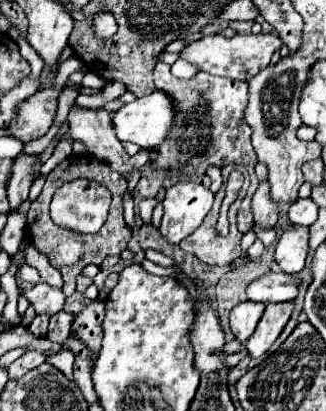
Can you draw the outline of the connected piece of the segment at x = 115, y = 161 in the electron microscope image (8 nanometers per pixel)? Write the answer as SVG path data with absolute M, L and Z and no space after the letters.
M73 105L69 109L69 137L73 141L81 141L87 151L91 153L91 157L95 157L97 161L107 163L113 171L117 171L123 179L131 179L135 169L141 169L149 160L149 151L147 149L140 149L139 152L130 156L123 149L123 145L115 139L115 129L111 127L111 113L107 113L105 109L81 109L77 105Z

